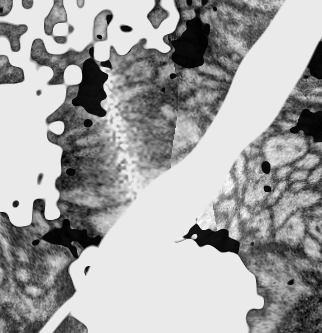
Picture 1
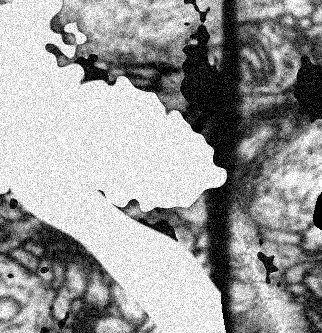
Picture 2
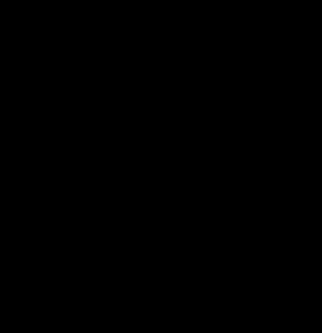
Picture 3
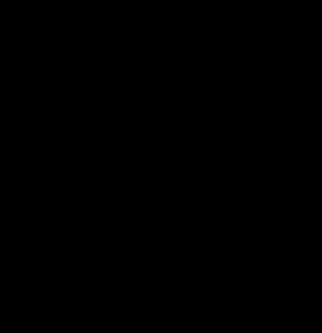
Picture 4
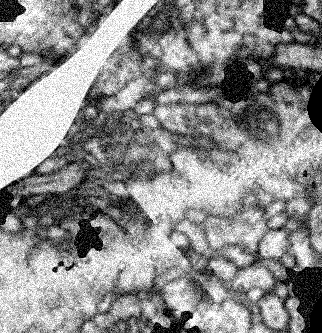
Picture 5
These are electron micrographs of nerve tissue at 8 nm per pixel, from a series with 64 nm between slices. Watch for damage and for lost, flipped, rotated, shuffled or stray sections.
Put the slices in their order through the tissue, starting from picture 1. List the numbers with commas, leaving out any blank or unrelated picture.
1, 2, 5

